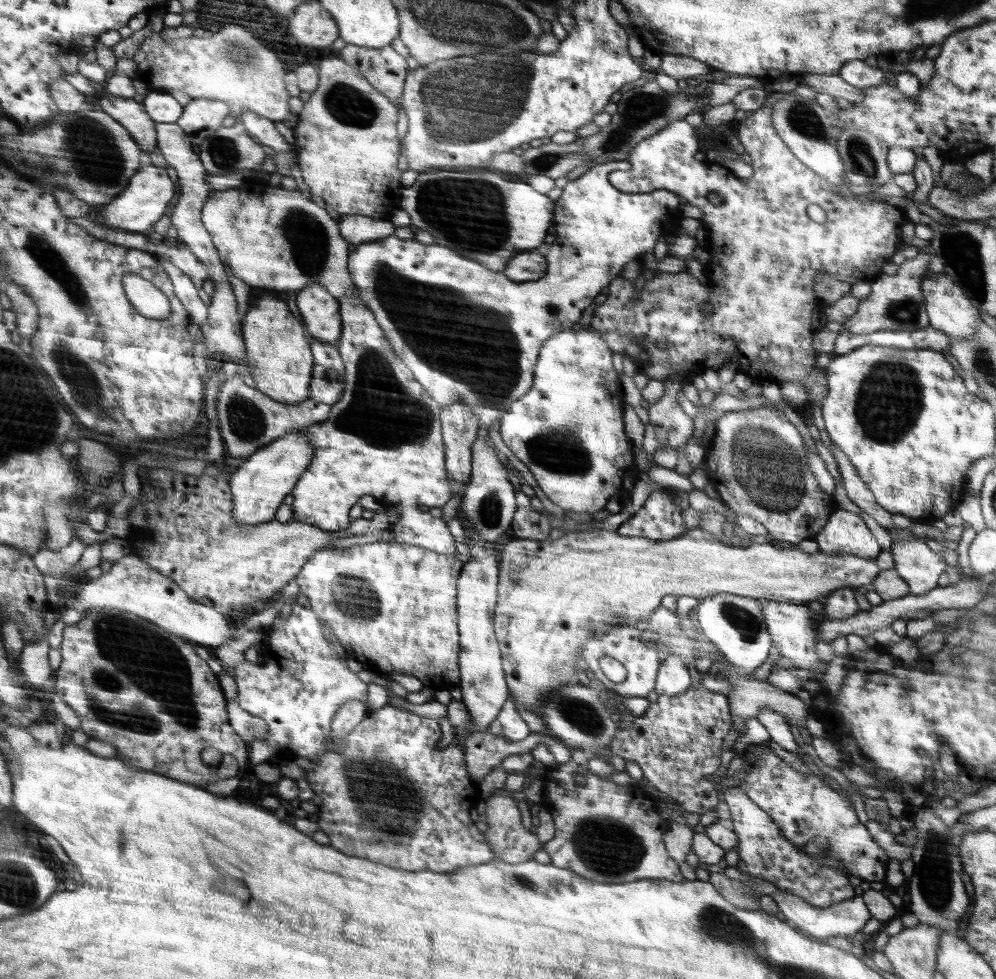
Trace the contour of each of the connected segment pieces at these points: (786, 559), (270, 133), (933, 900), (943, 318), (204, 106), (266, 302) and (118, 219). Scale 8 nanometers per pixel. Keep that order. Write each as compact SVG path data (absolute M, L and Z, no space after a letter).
M695 528L674 540L650 540L644 537L620 536L612 530L596 530L596 532L570 532L558 540L531 540L531 539L514 539L502 546L500 552L500 585L499 585L499 604L496 606L495 631L499 639L500 651L503 652L503 668L507 673L508 687L511 688L512 702L516 708L525 708L532 712L538 713L540 701L546 699L546 695L550 691L558 691L562 685L575 682L578 670L575 668L577 654L580 653L582 643L592 637L592 635L602 635L606 629L610 629L612 623L637 623L639 619L645 620L655 612L661 604L662 598L666 595L674 595L674 597L689 596L698 598L707 598L724 592L738 596L751 597L752 599L778 600L779 602L793 602L793 604L801 604L805 602L817 601L821 596L828 597L836 591L844 588L859 588L871 586L875 582L876 576L880 575L880 568L876 565L875 558L861 558L855 554L825 554L818 551L816 554L806 554L802 550L792 550L775 545L772 542L756 544L745 543L742 546L734 546L729 543L722 543L706 530Z
M244 112L241 116L242 123L247 126L248 132L255 136L256 140L272 148L274 153L293 150L292 145L276 129L274 121L254 112Z
M931 811L914 812L916 842L911 849L914 874L909 878L910 907L920 923L940 927L944 931L955 931L966 915L970 899L962 880L962 859L959 845L950 835L950 827Z
M929 268L922 274L920 288L924 295L924 306L929 316L929 326L944 332L951 339L968 340L976 334L978 324L980 324L980 312L970 304L964 291L956 286L946 274L936 274Z
M193 99L185 108L182 119L177 123L190 134L200 130L220 130L224 120L228 116L234 116L231 107L224 100Z
M270 296L260 298L250 306L246 318L244 336L248 350L248 368L256 389L284 404L294 404L308 400L310 378L312 378L312 354L306 340L302 324L290 314L288 306Z
M152 164L141 168L138 174L133 176L132 183L125 192L118 195L114 201L101 206L99 216L102 216L103 224L108 224L108 227L146 235L166 216L166 210L170 206L168 202L172 202L174 198L176 198L176 186L168 175L168 170Z

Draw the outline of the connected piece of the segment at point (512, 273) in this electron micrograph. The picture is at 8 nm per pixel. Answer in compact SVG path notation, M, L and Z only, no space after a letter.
M532 250L528 254L516 256L516 260L508 264L504 274L508 276L508 280L526 283L542 278L546 275L546 269L548 269L548 262L544 253Z

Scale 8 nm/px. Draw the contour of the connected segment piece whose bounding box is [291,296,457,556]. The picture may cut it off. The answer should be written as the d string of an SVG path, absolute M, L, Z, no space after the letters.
M342 296L340 298L340 304L342 305L343 314L343 336L340 336L340 339L335 344L339 349L340 356L343 357L344 368L346 368L344 372L344 390L340 400L336 404L331 405L331 411L326 421L304 427L304 436L312 444L312 450L314 450L315 454L312 457L312 464L308 465L308 470L304 471L302 478L296 483L295 490L292 491L294 498L293 504L291 505L293 519L316 526L316 528L320 528L322 531L334 532L351 526L353 521L348 514L350 514L350 508L358 502L360 496L364 496L364 494L370 494L374 498L386 498L388 496L388 502L400 506L400 510L402 510L401 520L392 528L392 532L395 535L395 542L426 548L427 550L448 556L456 555L457 542L449 532L448 525L439 520L423 517L422 511L417 507L423 504L428 507L441 508L453 497L450 477L448 477L447 472L446 444L443 442L442 408L440 408L440 404L436 403L436 400L432 399L432 396L428 395L427 389L415 379L414 372L400 359L398 353L392 348L391 341L388 340L387 335L383 332L382 326L379 325L379 321L375 319L375 314L367 307L363 300L361 298Z

